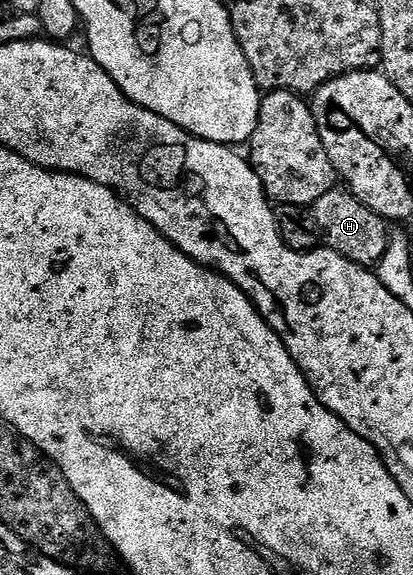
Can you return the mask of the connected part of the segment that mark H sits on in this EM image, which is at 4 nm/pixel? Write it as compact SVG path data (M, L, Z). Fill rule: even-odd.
M333 189L322 193L322 197L318 197L310 210L314 213L314 221L318 221L320 238L327 250L337 251L342 257L369 269L380 264L388 248L389 220L374 213L374 209L362 205L362 201L358 201L358 197L347 189Z

